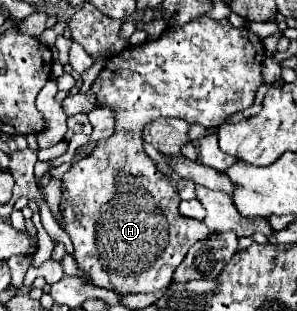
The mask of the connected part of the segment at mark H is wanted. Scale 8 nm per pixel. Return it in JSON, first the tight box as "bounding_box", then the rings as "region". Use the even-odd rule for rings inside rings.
{"bounding_box":[62,17,266,295],"region":[[[198,17],[184,25],[168,27],[160,39],[146,41],[136,47],[126,47],[108,59],[104,71],[90,91],[96,91],[98,105],[110,107],[116,113],[114,137],[98,141],[90,157],[74,161],[62,177],[62,227],[74,243],[74,259],[98,287],[112,289],[120,295],[166,291],[172,283],[174,269],[184,261],[188,249],[212,235],[198,219],[186,219],[178,211],[178,195],[156,165],[142,151],[142,129],[146,123],[160,117],[178,117],[186,123],[198,123],[214,129],[228,115],[248,109],[254,103],[254,93],[262,85],[260,65],[266,55],[262,39],[250,29],[236,29],[228,19],[216,21]]]}

